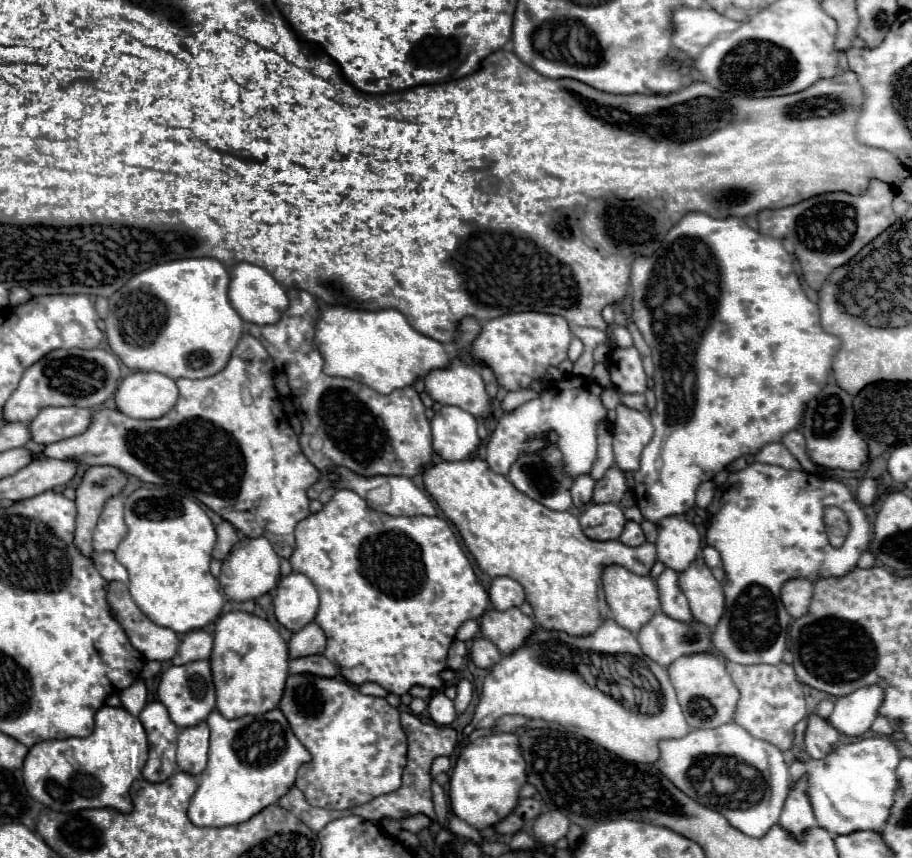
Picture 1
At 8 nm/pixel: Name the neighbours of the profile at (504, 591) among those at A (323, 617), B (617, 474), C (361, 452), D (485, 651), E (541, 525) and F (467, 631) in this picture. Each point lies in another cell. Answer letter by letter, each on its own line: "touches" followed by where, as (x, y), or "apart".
A: touches (488, 596)
B: apart
C: apart
D: apart
E: touches (514, 579)
F: apart

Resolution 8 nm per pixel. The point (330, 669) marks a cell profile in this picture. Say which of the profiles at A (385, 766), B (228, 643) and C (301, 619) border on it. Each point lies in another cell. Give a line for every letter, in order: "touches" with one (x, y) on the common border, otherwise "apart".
A: touches (314, 674)
B: touches (288, 666)
C: apart

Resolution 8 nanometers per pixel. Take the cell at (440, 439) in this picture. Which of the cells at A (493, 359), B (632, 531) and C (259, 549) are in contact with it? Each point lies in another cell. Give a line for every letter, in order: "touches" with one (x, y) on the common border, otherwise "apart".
A: apart
B: apart
C: apart

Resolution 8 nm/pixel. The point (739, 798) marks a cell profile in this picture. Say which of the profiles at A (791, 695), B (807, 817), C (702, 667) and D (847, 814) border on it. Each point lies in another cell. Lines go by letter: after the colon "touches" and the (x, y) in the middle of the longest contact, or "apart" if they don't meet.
A: touches (759, 738)
B: touches (783, 805)
C: touches (712, 728)
D: touches (788, 773)

